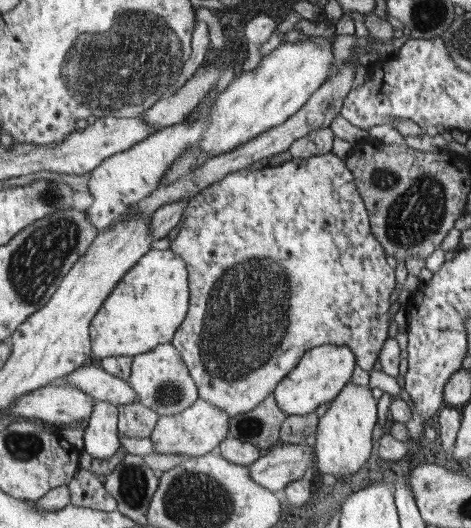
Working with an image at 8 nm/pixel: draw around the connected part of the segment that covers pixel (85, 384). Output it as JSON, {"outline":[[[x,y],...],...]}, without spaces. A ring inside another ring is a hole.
{"outline":[[[88,364],[80,367],[75,373],[62,378],[64,383],[76,385],[84,393],[92,395],[96,401],[110,402],[119,406],[136,402],[136,391],[128,381],[108,374],[100,366]]]}

